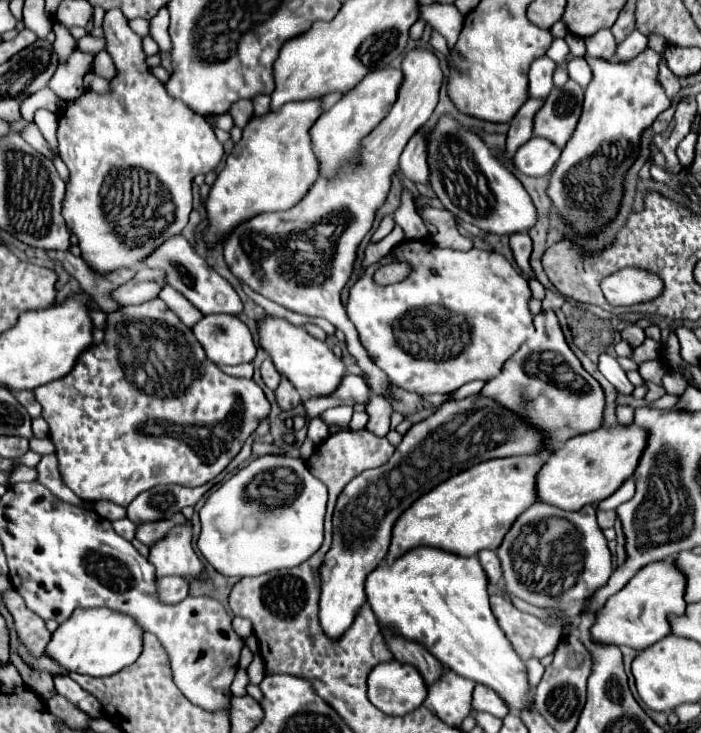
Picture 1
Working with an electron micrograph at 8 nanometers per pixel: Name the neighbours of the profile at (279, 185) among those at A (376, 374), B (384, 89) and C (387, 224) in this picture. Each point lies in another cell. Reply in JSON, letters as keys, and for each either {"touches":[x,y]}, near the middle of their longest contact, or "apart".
{"A":{"touches":[270,211]},"B":{"touches":[312,145]},"C":"apart"}

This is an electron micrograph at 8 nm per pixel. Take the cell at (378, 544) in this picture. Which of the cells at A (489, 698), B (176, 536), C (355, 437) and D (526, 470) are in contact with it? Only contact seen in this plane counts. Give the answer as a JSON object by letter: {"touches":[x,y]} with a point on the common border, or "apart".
{"A":"apart","B":"apart","C":{"touches":[360,473]},"D":{"touches":[448,478]}}

